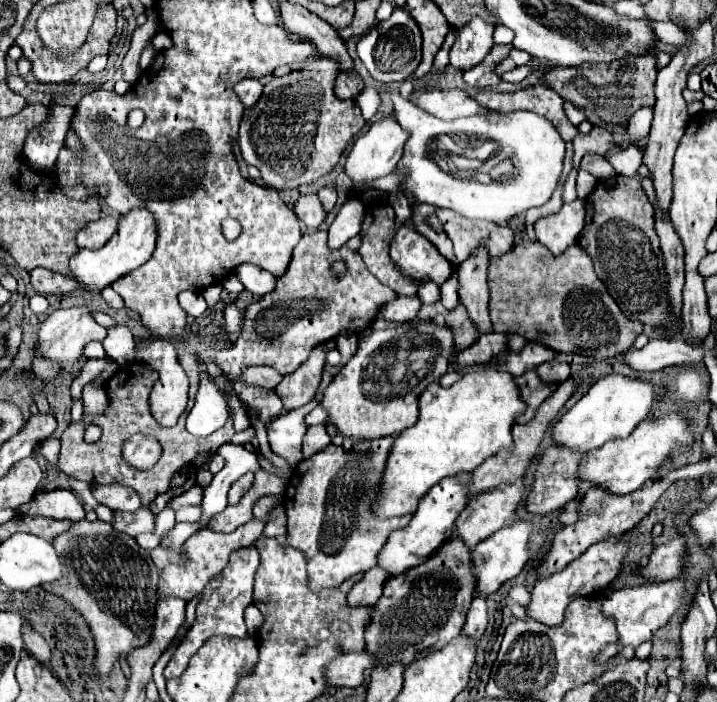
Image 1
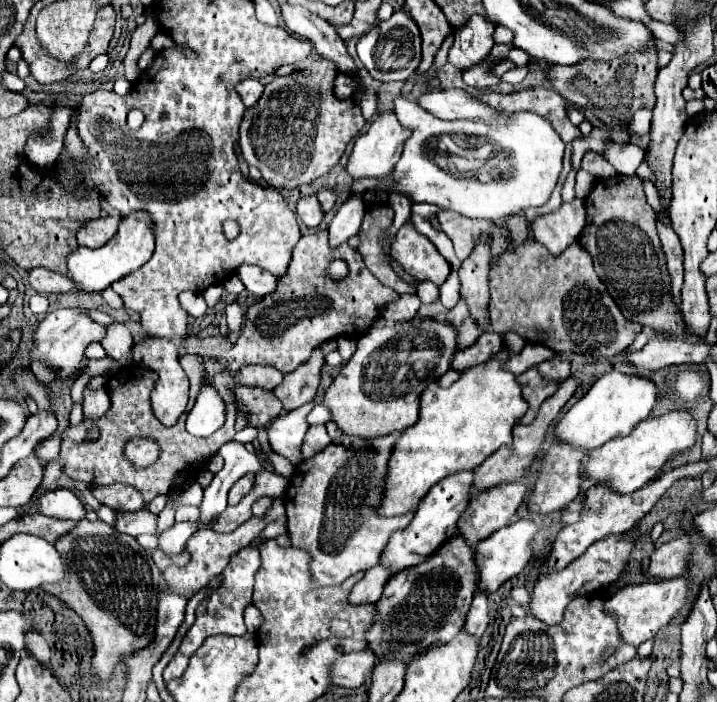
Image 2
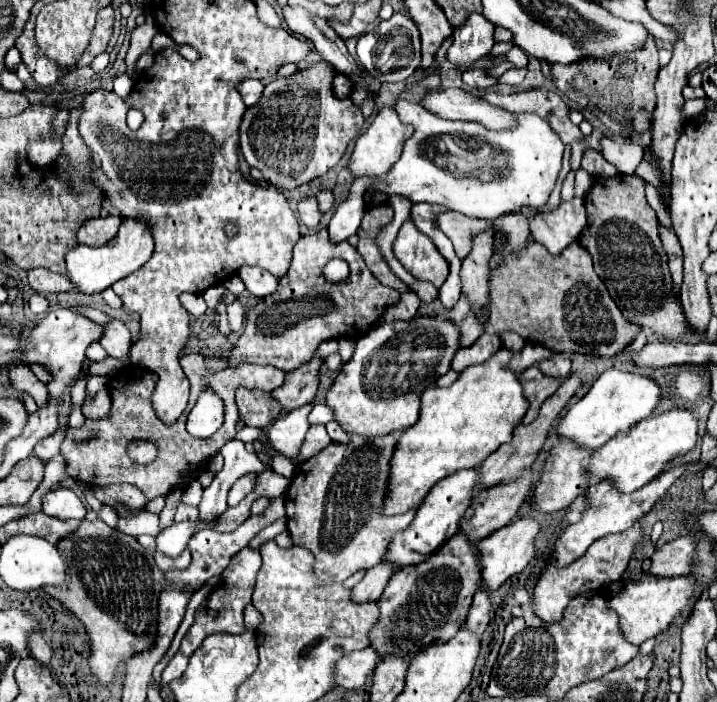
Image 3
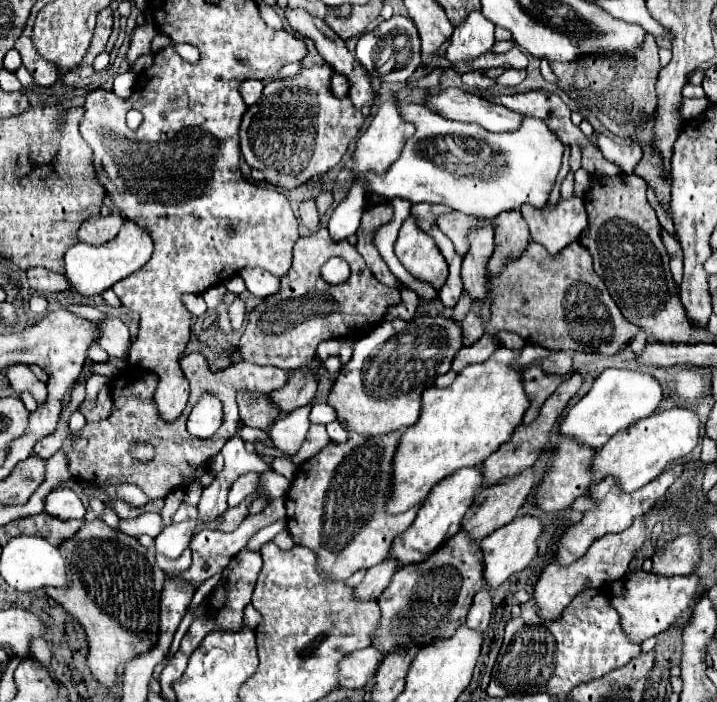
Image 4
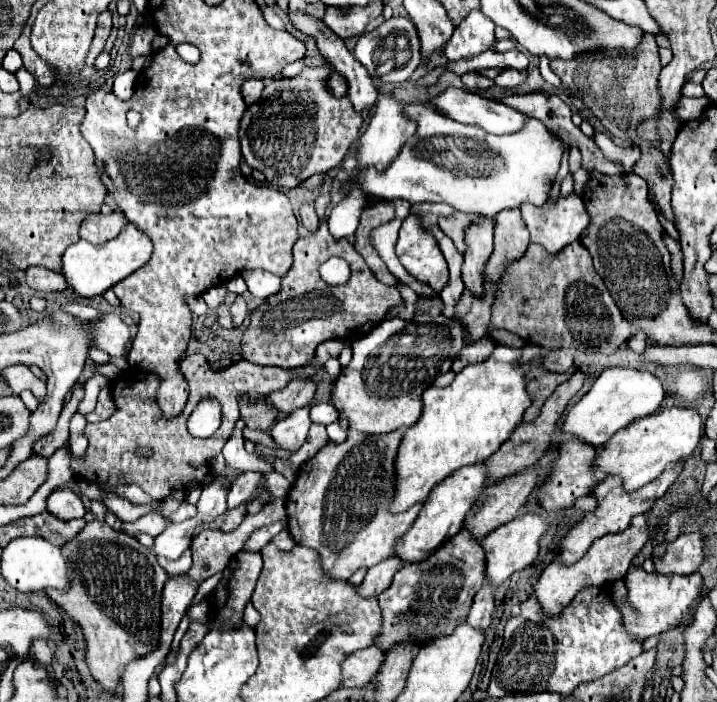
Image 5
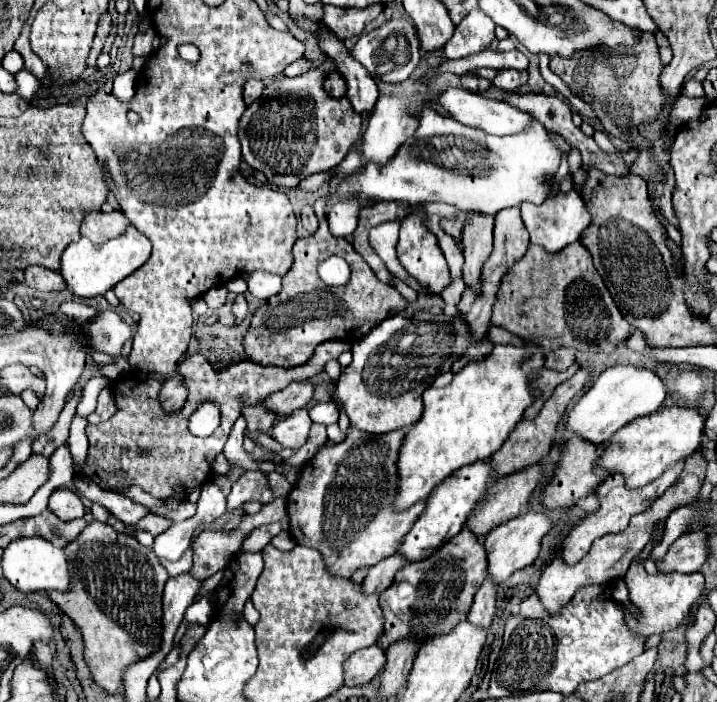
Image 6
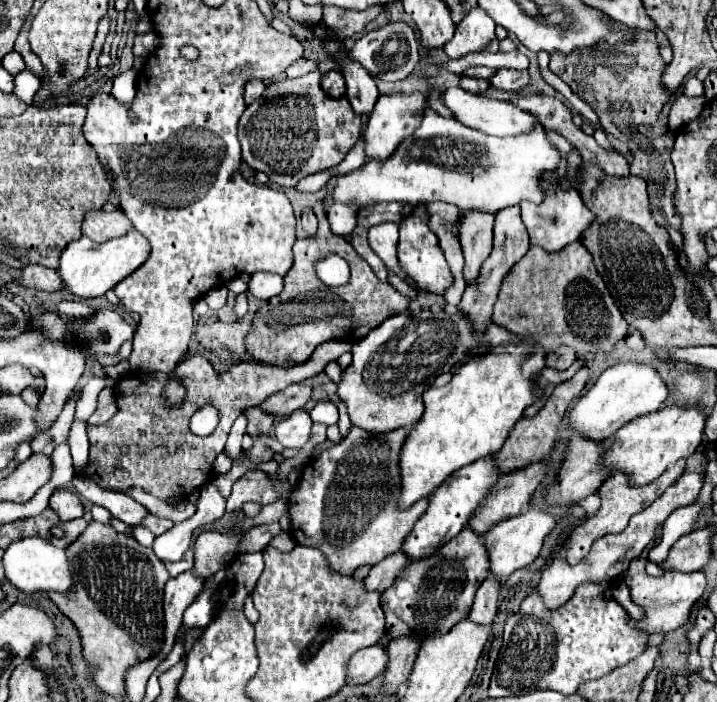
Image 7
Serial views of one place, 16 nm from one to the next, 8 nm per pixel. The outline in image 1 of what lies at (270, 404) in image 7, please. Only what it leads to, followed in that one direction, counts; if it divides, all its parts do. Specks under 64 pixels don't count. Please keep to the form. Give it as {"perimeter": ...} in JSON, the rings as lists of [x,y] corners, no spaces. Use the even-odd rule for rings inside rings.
{"perimeter":[[[316,346],[310,358],[296,372],[284,376],[280,386],[276,386],[276,396],[282,400],[286,412],[300,408],[314,398],[316,388],[320,384],[324,362],[326,362],[326,354],[322,346]]]}

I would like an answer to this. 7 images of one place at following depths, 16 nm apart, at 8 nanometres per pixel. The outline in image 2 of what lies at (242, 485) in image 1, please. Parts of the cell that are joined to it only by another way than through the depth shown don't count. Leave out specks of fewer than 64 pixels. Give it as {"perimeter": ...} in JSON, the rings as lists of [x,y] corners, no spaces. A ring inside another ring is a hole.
{"perimeter":[[[244,474],[240,480],[236,480],[236,484],[230,488],[228,492],[228,504],[236,506],[252,488],[254,488],[254,474]]]}

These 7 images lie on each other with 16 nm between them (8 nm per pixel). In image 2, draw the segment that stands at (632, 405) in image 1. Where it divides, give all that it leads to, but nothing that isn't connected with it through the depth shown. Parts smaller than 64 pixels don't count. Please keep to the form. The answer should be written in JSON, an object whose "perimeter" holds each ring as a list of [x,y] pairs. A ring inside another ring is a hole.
{"perimeter":[[[618,370],[604,372],[592,388],[586,392],[584,398],[580,398],[558,422],[556,426],[556,438],[566,440],[572,446],[580,450],[594,450],[612,440],[614,436],[626,436],[634,424],[650,416],[652,408],[658,402],[658,386],[640,374],[624,374]]]}

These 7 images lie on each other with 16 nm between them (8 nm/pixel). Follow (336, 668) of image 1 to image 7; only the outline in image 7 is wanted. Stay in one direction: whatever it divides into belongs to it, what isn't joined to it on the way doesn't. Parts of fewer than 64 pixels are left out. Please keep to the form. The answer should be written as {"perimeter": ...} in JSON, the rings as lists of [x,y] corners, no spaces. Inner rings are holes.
{"perimeter":[[[384,644],[368,646],[356,652],[348,664],[348,684],[364,684],[388,668],[388,652]]]}

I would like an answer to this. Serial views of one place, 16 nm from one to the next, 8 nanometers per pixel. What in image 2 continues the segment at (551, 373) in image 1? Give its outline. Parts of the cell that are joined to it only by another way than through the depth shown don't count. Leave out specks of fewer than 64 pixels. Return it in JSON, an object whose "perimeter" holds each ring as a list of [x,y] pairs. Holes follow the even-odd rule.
{"perimeter":[[[554,354],[554,358],[544,360],[542,364],[538,364],[540,372],[544,372],[544,376],[552,376],[552,378],[568,378],[570,376],[570,360],[564,354]]]}

